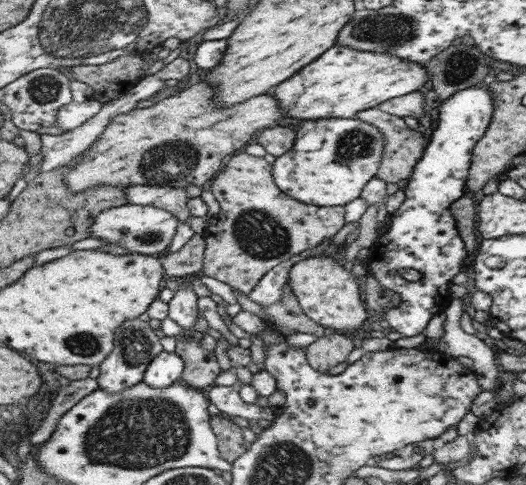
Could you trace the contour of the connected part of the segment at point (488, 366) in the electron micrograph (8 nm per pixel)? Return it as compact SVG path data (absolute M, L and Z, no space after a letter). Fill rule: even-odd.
M452 298L448 302L448 305L443 311L445 319L442 324L442 337L440 337L440 341L436 343L435 349L441 353L441 355L447 355L453 359L456 359L458 356L469 357L472 360L472 371L476 374L481 391L494 391L503 380L504 374L498 367L496 361L494 361L494 353L484 345L483 341L472 335L468 335L468 333L464 333L464 330L461 328L461 315L466 308L468 308L468 305L462 306L460 298Z

